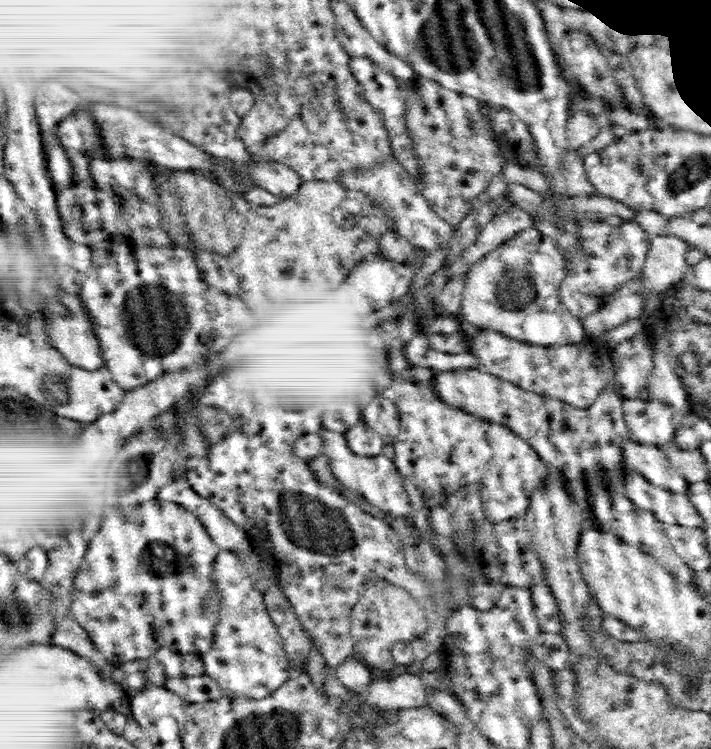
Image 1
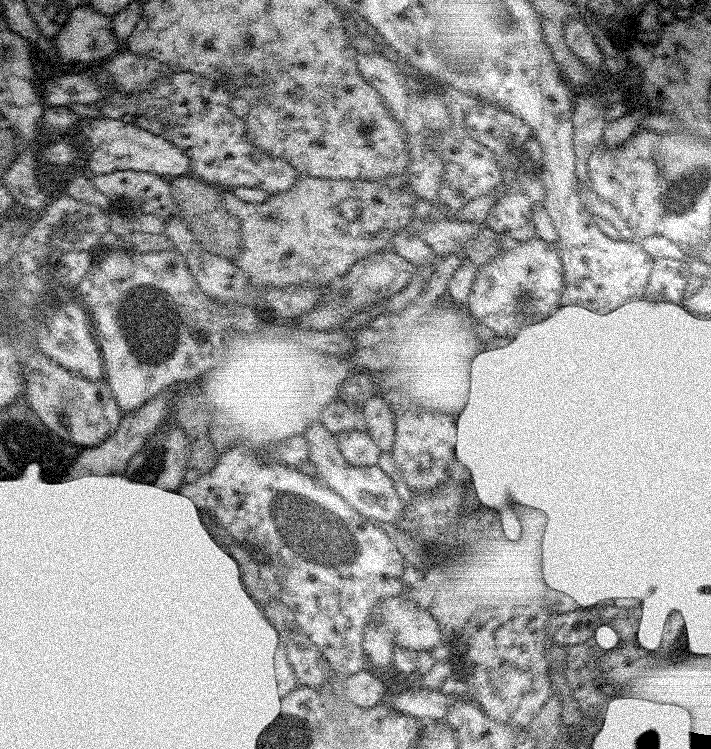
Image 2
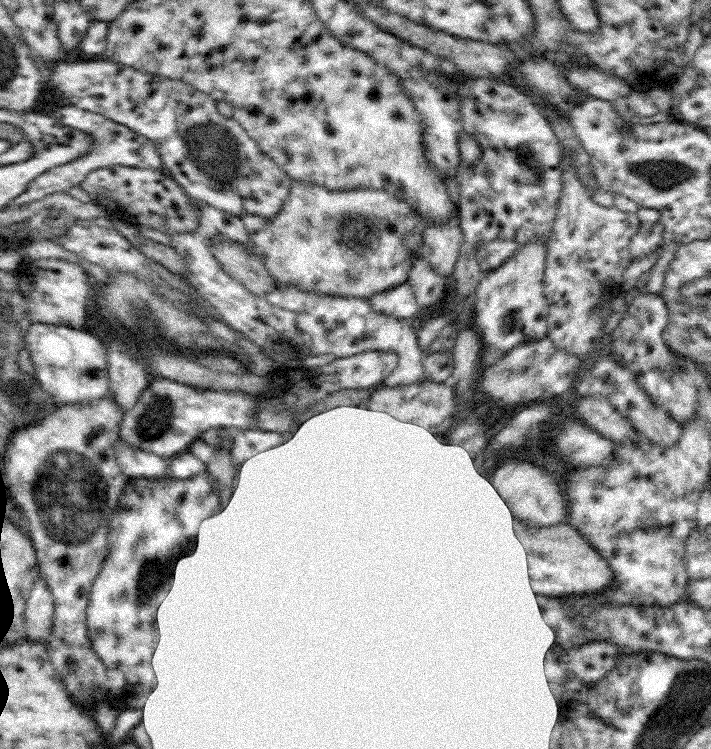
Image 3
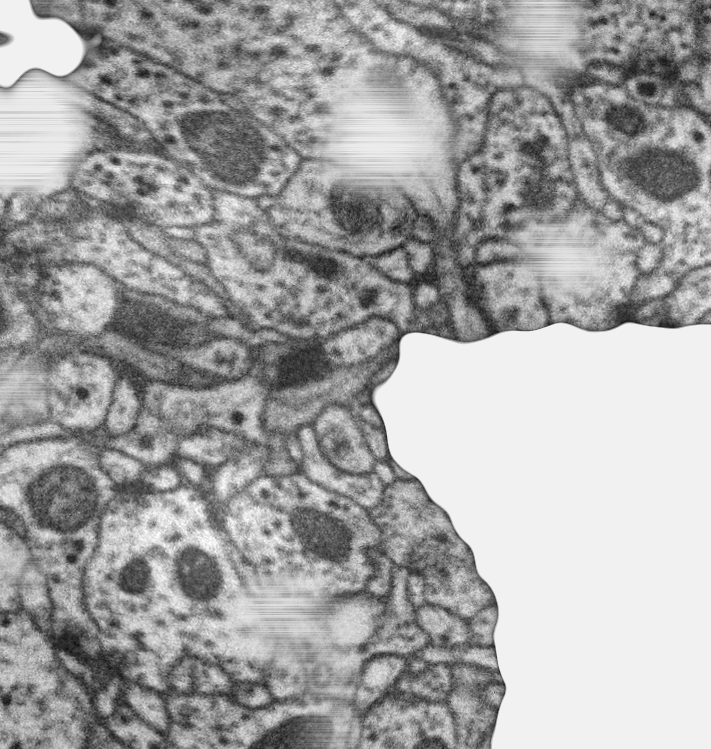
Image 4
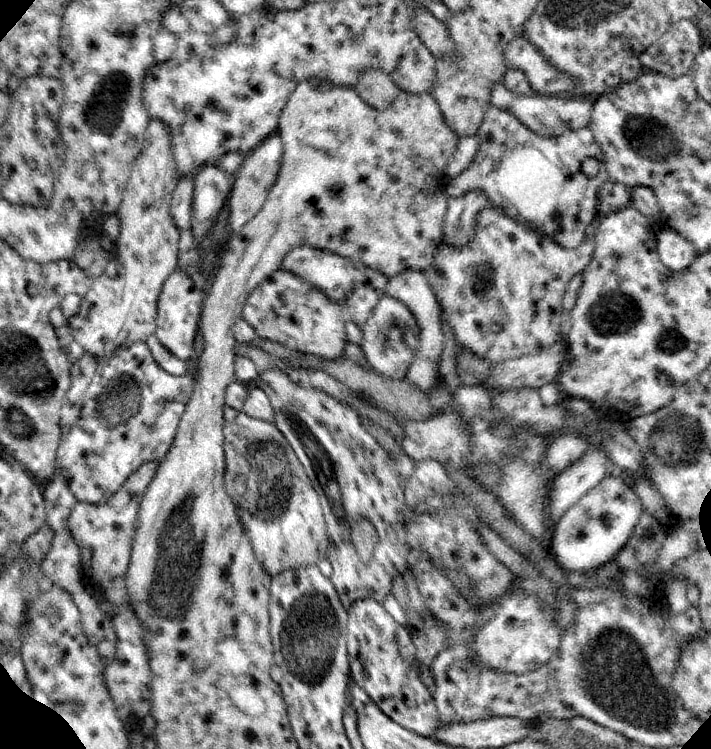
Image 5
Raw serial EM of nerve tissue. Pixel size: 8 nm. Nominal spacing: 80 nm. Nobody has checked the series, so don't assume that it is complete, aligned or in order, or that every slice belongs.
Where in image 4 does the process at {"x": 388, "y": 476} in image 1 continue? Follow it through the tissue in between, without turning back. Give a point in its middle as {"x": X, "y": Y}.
{"x": 367, "y": 491}

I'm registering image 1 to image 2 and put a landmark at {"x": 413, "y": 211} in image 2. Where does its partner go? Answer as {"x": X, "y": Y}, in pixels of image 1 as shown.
{"x": 406, "y": 215}

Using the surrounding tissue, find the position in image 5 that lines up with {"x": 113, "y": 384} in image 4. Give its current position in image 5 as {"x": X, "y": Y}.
{"x": 556, "y": 527}

